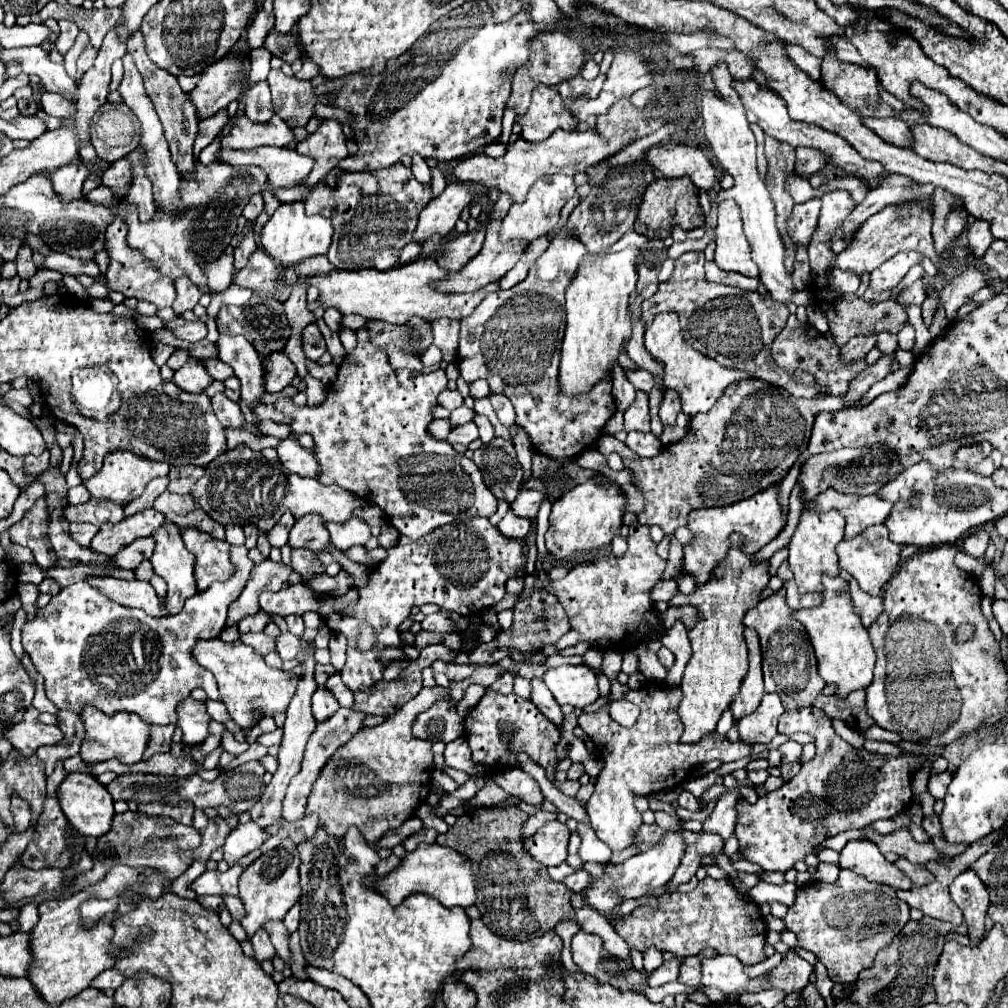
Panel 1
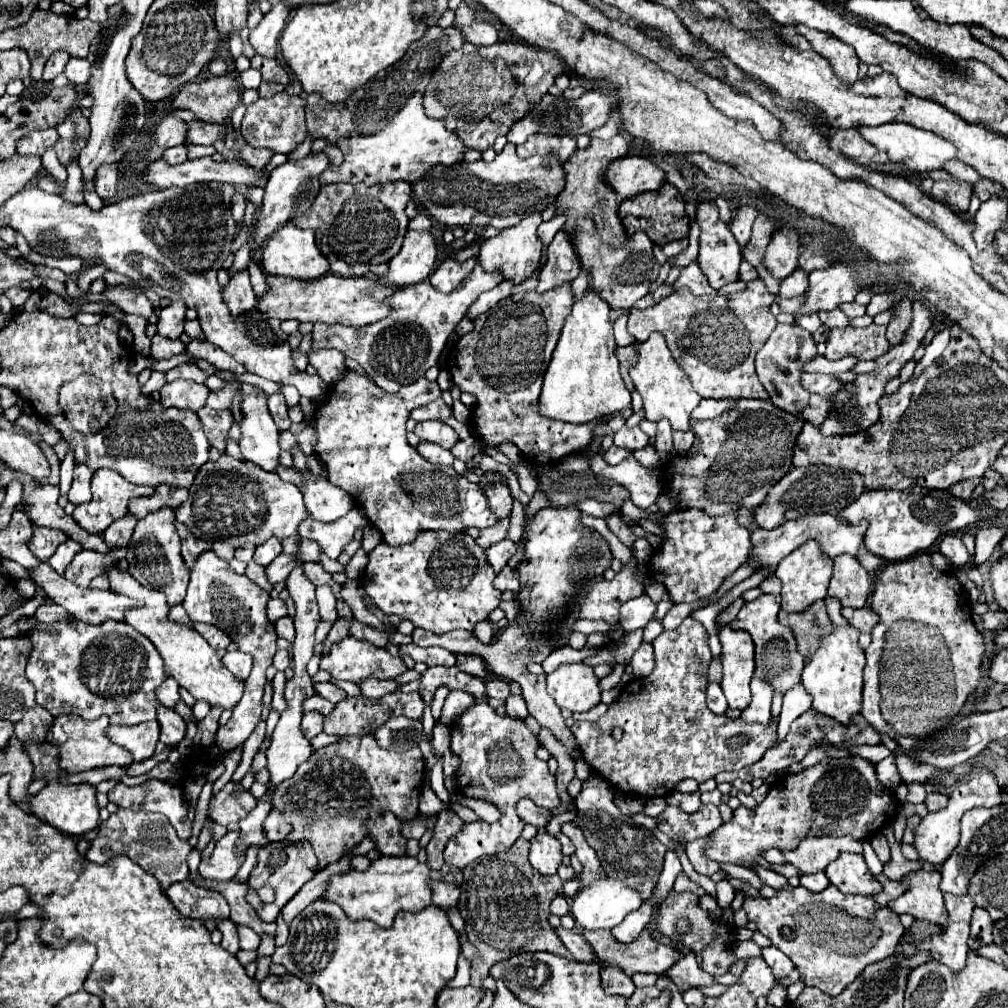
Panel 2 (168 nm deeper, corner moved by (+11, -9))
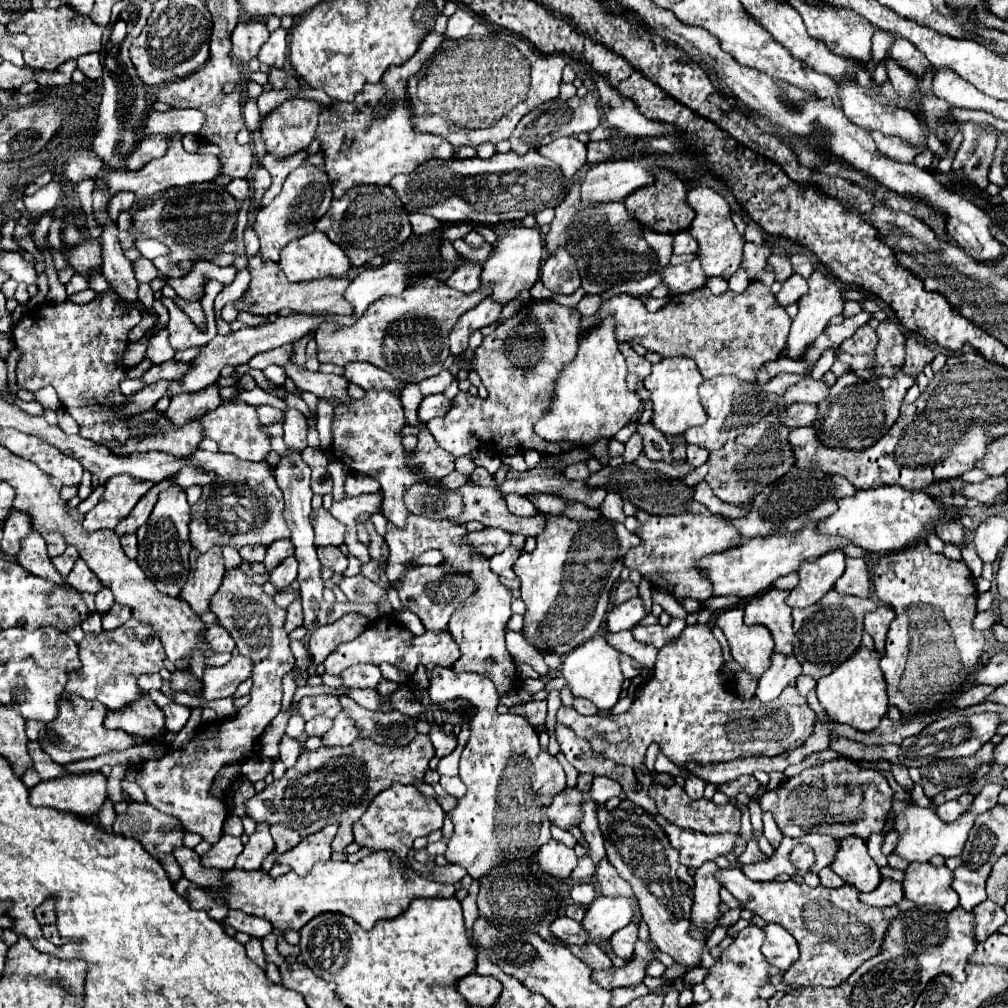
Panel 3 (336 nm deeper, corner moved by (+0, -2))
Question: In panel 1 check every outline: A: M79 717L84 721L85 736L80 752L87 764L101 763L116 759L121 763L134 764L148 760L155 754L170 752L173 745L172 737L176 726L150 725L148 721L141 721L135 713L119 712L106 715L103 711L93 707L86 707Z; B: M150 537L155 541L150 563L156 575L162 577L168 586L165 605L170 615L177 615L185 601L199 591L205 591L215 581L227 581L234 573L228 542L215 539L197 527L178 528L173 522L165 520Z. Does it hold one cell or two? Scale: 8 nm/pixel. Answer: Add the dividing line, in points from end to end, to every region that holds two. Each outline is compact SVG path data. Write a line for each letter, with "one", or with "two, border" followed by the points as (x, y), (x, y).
A: two, border (151, 726), (147, 745), (142, 755), (143, 759)
B: two, border (181, 528), (180, 535), (183, 545), (194, 557), (193, 575), (196, 587), (199, 590)

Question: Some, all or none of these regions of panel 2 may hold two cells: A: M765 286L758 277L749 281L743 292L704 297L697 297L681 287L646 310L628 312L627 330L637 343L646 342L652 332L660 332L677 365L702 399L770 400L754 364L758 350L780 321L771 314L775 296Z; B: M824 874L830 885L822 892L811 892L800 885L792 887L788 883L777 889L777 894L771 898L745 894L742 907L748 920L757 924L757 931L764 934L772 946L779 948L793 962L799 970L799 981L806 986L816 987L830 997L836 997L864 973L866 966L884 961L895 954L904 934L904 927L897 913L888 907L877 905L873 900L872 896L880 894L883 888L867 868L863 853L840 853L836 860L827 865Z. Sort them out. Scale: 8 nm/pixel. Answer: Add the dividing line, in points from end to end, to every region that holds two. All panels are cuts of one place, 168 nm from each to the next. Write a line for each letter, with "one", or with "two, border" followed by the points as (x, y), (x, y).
A: one
B: two, border (830, 885), (834, 885), (842, 893), (869, 895), (871, 897)

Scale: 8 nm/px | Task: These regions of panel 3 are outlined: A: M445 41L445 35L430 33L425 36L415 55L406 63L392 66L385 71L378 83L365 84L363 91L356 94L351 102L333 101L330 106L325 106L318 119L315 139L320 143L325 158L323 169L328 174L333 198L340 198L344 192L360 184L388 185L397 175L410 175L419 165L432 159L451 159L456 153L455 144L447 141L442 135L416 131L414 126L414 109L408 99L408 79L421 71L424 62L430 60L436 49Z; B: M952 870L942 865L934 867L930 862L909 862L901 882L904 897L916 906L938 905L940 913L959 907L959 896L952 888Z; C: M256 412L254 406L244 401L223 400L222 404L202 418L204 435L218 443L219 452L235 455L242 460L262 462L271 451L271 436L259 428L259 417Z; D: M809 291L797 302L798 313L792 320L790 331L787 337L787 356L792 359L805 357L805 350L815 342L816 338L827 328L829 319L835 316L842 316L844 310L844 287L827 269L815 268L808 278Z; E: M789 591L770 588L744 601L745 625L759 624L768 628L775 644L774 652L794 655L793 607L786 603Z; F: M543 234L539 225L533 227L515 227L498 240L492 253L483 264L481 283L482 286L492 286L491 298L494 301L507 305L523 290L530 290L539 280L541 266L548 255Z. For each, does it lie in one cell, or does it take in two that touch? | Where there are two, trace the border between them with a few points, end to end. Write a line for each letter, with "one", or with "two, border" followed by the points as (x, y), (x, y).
A: one
B: one
C: one
D: one
E: one
F: one

